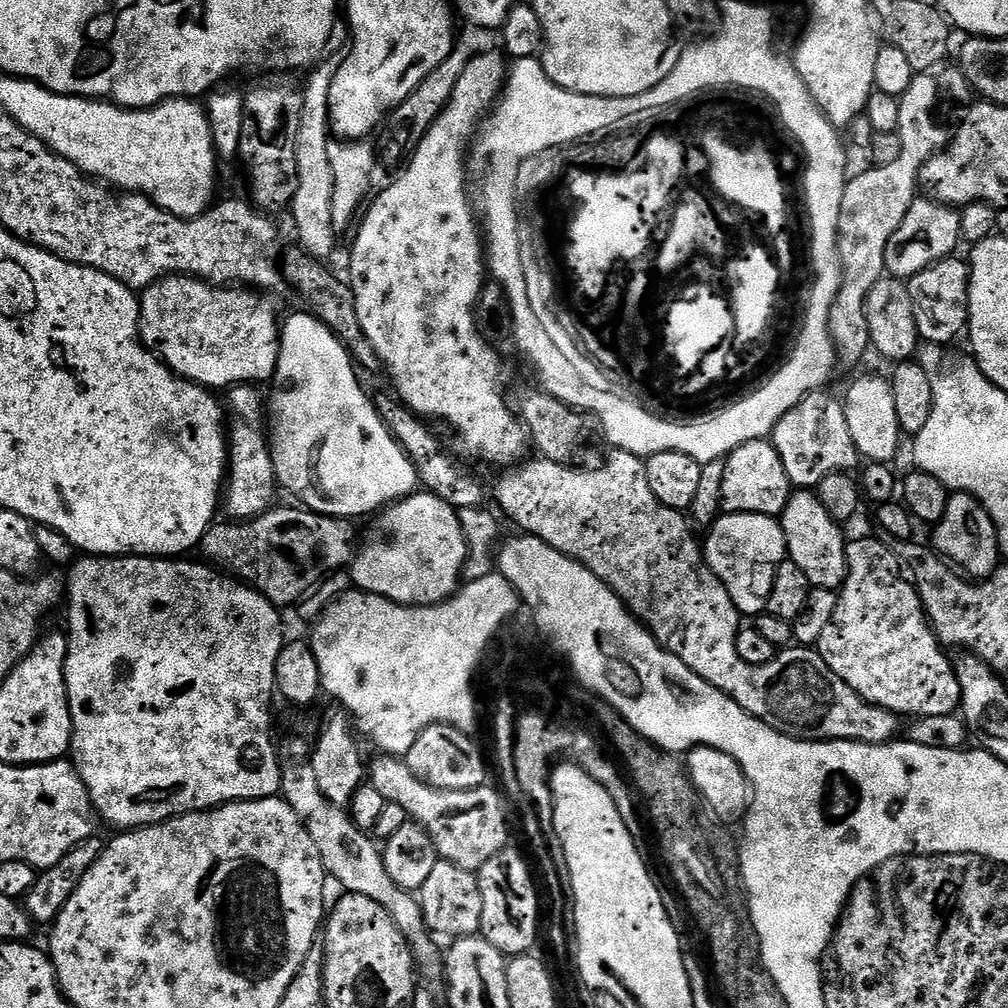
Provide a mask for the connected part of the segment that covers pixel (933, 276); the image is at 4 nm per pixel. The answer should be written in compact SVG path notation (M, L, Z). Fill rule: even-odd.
M953 254L937 264L931 264L926 270L914 274L907 281L910 298L914 302L914 322L918 322L921 341L929 344L948 346L951 340L965 335L968 327L968 307L970 306L970 274L967 259L959 260Z

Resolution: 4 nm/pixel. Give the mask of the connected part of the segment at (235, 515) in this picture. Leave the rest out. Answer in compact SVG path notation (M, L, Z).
M242 384L227 393L226 408L230 413L230 463L226 473L226 491L222 504L233 521L251 520L273 507L278 485L269 437L266 435L266 400L259 387Z

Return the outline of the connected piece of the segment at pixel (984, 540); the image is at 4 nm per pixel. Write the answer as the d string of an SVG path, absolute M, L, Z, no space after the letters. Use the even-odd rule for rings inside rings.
M952 492L946 502L946 514L931 529L930 544L949 564L955 566L967 579L979 582L988 579L1002 564L1000 539L990 514L970 494Z

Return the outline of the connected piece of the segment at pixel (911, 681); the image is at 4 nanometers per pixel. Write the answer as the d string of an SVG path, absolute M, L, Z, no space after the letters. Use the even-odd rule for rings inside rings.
M856 540L847 545L848 550L848 577L844 580L843 588L839 589L838 599L836 601L836 609L834 610L834 618L832 624L826 626L826 630L822 630L822 638L818 645L820 651L819 659L830 666L830 670L834 670L837 680L844 680L855 690L860 697L869 704L876 705L877 708L883 708L890 712L903 714L908 718L919 718L922 716L933 716L934 714L953 714L960 706L960 687L958 686L958 678L953 661L948 660L945 649L939 640L936 639L936 633L933 632L928 618L924 614L924 607L920 604L920 596L916 592L916 585L907 579L899 580L892 573L892 567L897 567L898 561L895 554L892 553L891 547L880 540Z

